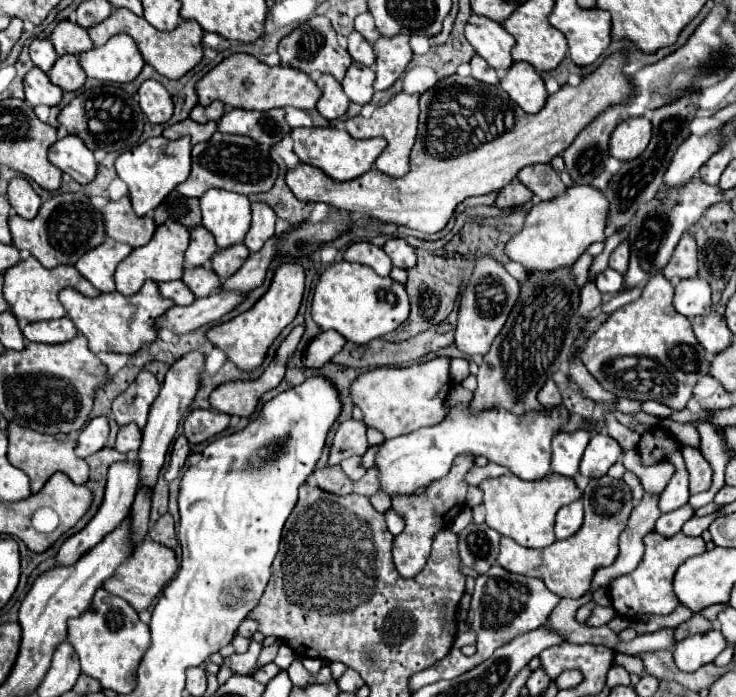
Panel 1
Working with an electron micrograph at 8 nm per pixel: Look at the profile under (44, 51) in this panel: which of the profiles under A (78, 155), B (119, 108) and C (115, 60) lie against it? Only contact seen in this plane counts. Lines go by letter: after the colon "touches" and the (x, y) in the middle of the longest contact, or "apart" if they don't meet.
A: apart
B: apart
C: apart

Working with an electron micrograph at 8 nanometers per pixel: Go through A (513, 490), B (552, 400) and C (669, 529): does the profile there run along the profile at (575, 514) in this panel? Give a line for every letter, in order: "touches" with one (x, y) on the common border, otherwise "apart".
A: touches (556, 514)
B: apart
C: apart

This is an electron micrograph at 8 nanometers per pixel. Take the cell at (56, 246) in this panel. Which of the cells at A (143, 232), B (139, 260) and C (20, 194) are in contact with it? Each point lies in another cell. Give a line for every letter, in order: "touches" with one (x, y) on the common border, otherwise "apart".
A: touches (103, 223)
B: apart
C: touches (25, 217)

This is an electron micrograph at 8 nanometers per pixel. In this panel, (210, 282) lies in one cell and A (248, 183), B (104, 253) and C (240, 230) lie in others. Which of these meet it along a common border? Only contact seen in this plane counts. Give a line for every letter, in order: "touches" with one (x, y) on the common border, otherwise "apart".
A: apart
B: apart
C: apart

